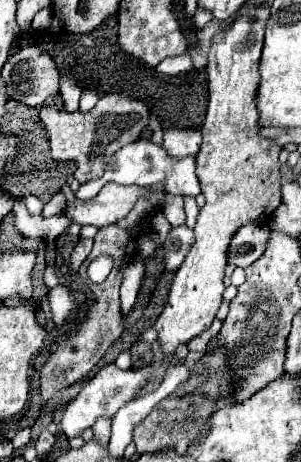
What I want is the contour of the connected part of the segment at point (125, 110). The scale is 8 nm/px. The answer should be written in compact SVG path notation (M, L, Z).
M108 92L96 102L90 112L68 112L66 106L58 108L56 104L42 106L40 120L50 136L50 152L56 154L56 160L76 162L74 178L80 184L86 184L94 178L100 178L112 154L122 146L134 142L148 126L148 106L140 100L124 96L122 92Z

